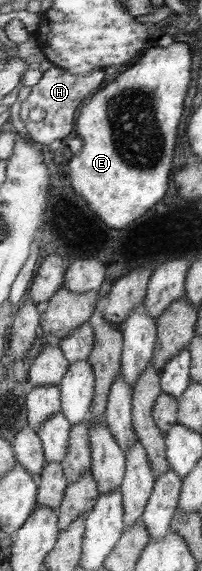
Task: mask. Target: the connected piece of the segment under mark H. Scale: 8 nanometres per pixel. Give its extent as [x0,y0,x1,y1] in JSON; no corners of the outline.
[23,65,107,149]

